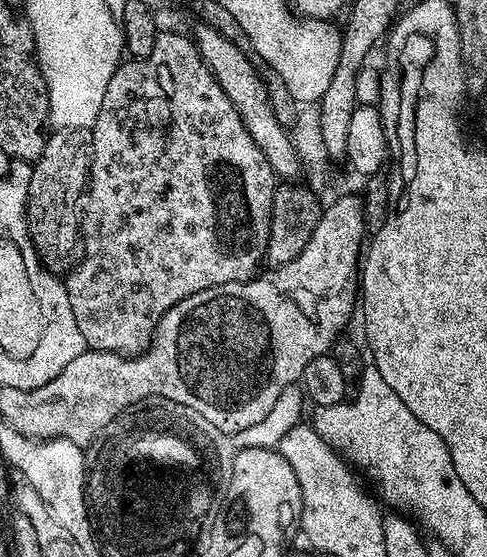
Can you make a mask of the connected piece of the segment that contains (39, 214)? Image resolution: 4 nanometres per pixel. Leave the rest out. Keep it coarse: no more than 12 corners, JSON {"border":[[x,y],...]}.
{"border":[[87,127],[53,130],[31,164],[28,236],[57,277],[82,243]]}

